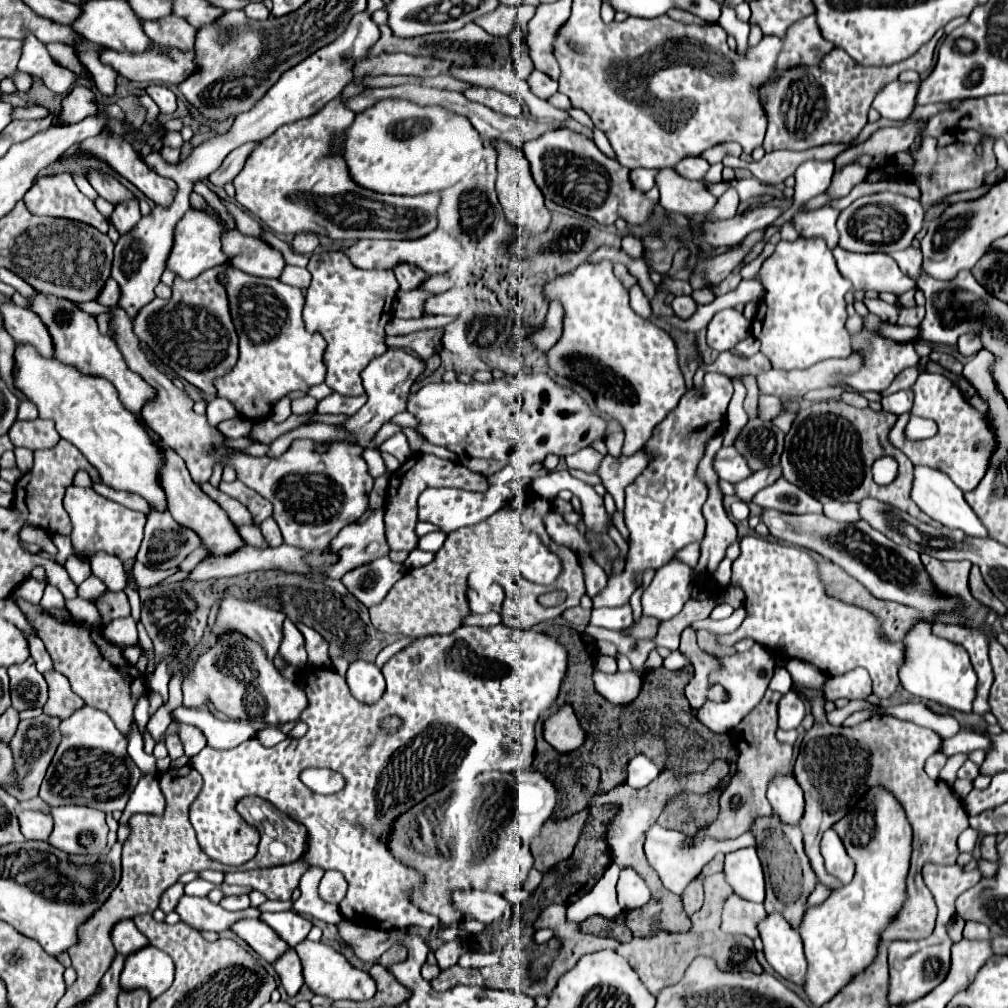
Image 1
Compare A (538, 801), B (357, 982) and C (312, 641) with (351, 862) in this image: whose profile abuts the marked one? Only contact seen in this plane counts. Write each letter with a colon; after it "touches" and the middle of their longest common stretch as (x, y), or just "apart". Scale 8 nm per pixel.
A: touches (415, 886)
B: apart
C: touches (318, 668)

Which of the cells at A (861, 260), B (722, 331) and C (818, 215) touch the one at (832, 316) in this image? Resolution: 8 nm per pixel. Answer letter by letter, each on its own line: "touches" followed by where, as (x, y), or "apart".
A: touches (839, 271)
B: touches (750, 328)
C: touches (819, 237)

